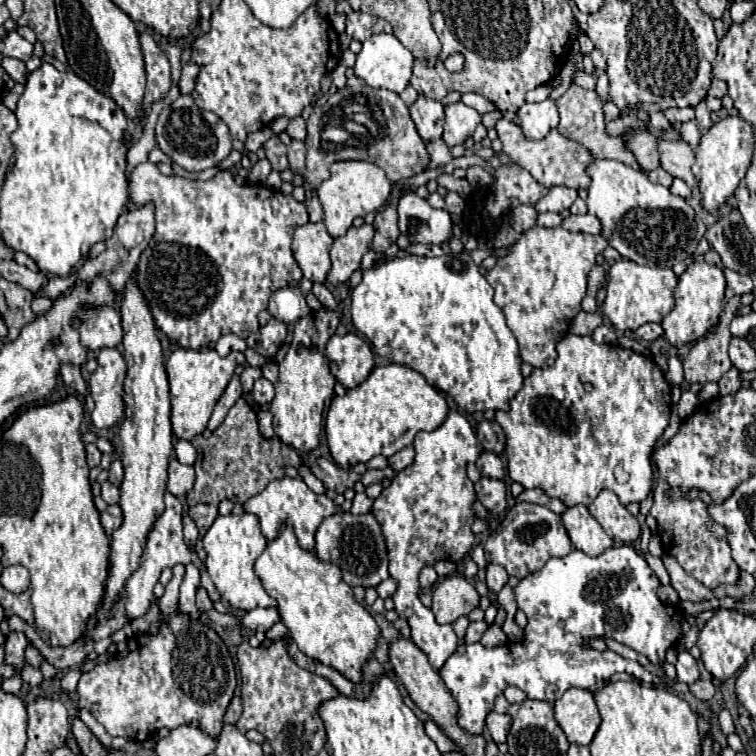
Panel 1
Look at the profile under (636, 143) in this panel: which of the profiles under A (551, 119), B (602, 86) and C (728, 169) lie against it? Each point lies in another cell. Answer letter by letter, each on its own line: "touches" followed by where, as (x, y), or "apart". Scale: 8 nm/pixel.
A: apart
B: apart
C: apart

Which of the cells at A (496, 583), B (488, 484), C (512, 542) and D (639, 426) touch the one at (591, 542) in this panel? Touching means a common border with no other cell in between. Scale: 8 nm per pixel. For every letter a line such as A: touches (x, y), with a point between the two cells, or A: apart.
A: apart
B: apart
C: touches (566, 532)
D: touches (576, 504)

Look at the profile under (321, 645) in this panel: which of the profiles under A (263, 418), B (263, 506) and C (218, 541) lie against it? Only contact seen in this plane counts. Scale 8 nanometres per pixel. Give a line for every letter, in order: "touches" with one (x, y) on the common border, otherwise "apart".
A: apart
B: touches (294, 535)
C: touches (260, 578)

